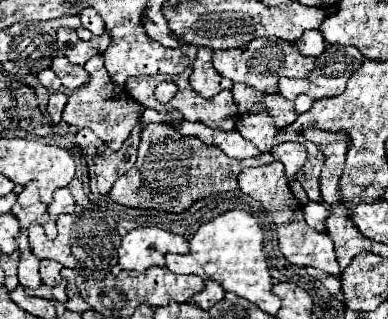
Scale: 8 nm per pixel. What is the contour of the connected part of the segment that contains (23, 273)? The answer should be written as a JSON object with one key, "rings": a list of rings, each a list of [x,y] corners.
{"rings":[[[22,231],[16,237],[18,245],[20,245],[20,261],[18,261],[18,281],[24,287],[40,287],[40,275],[38,275],[38,259],[32,255],[28,239],[26,239],[26,231]]]}

